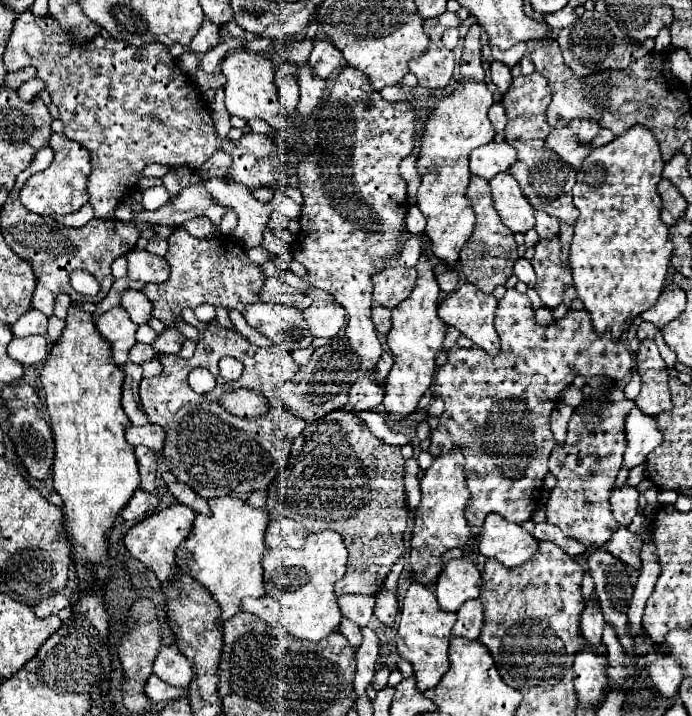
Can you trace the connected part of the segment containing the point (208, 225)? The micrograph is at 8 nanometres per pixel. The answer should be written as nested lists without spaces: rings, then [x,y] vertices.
[[[206,217],[188,219],[182,227],[184,227],[192,237],[198,237],[198,239],[206,239],[206,237],[212,237],[212,235],[216,233],[216,227],[214,227],[212,221],[208,221]]]

